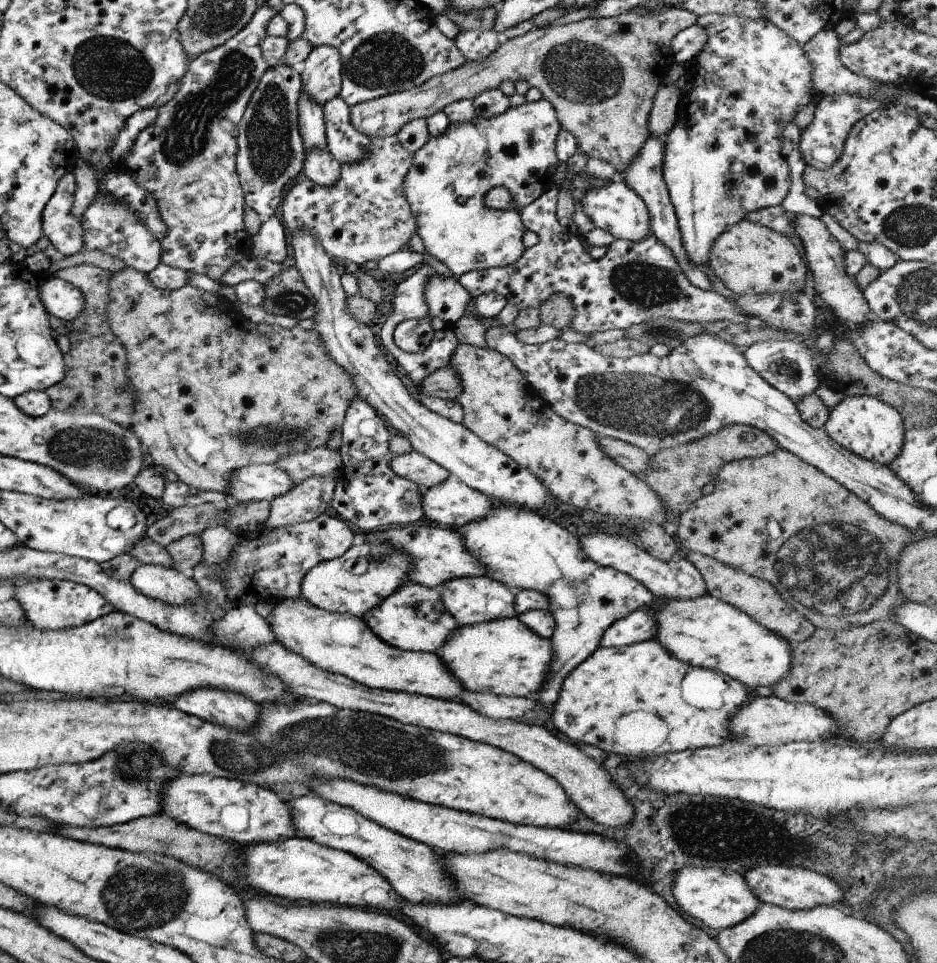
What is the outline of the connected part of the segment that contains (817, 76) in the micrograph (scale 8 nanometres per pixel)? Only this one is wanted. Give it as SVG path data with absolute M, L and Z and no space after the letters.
M824 29L811 38L803 49L812 63L811 83L821 96L852 93L866 96L878 83L849 71L840 60L839 36L834 29Z

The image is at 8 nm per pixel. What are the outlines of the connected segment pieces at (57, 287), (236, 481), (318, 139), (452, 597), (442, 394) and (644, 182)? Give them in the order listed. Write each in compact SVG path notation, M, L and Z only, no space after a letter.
M49 273L40 285L38 296L48 314L67 322L80 314L86 302L78 287L53 273Z
M249 464L233 470L227 480L227 494L241 503L260 502L286 494L296 483L276 465Z
M302 94L299 96L298 106L298 124L305 152L309 153L313 149L323 151L327 148L323 106L312 102Z
M484 575L453 578L444 581L439 588L440 598L458 627L518 616L514 608L515 592L501 582Z
M450 365L425 376L419 384L420 393L446 400L457 400L461 390L461 382Z
M649 136L642 145L642 148L640 148L632 159L632 162L627 164L627 167L621 172L621 181L626 183L645 202L651 216L651 230L653 234L664 246L667 246L675 254L674 258L678 261L680 268L684 271L688 280L702 290L712 291L714 290L714 283L712 283L711 279L708 279L703 270L698 269L698 265L695 265L688 258L688 251L684 248L682 242L675 208L663 175L663 154L665 153L666 139L666 136Z

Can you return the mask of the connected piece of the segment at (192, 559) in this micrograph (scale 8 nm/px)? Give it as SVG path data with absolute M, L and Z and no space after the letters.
M186 535L171 542L165 549L178 572L192 577L194 567L203 560L203 542L200 535Z

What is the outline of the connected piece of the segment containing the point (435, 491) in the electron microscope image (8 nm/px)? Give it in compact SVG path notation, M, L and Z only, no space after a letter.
M453 474L423 491L421 503L425 521L451 529L479 521L497 505L490 497L470 488Z

